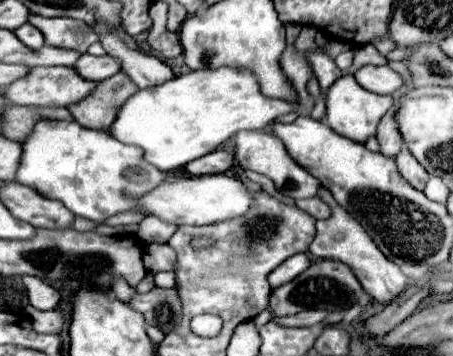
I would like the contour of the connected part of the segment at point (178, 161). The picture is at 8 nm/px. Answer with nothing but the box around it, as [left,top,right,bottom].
[110,46,314,172]

